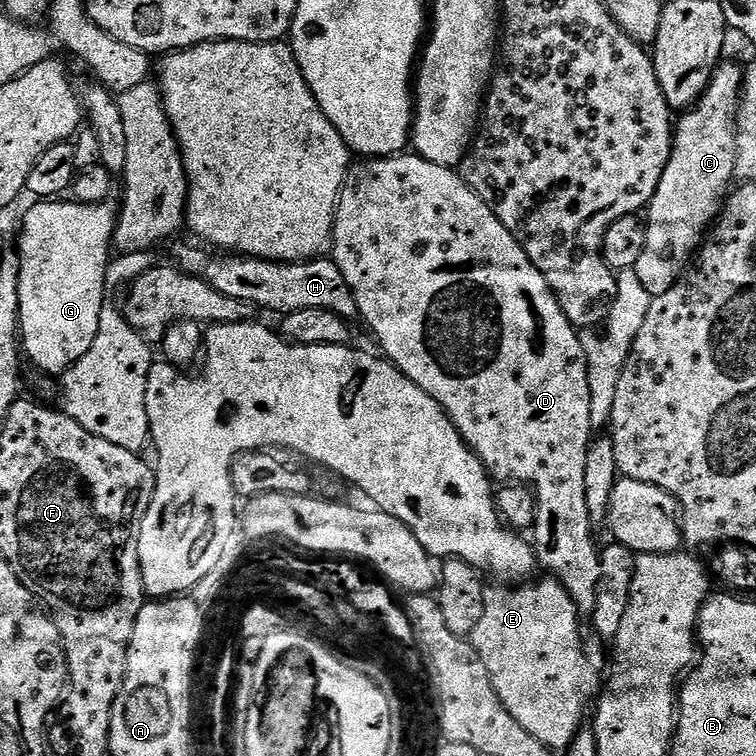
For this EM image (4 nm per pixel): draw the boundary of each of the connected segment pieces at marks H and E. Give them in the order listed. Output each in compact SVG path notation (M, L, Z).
M191 243L177 246L175 263L181 270L192 276L203 276L206 283L214 286L214 290L218 290L230 298L245 300L247 304L253 305L257 309L269 308L272 312L280 312L279 314L287 314L294 310L334 310L334 314L338 314L343 320L352 322L357 319L354 294L350 290L350 286L346 286L346 278L342 278L342 270L338 270L336 261L331 258L317 258L286 264L278 260L259 260L253 256L239 254L212 254L216 256L212 256L208 260L207 254L203 252L205 249L199 243Z
M547 579L540 580L537 584L524 582L519 586L496 586L500 588L493 592L492 589L485 591L482 618L478 618L478 626L474 626L470 639L482 662L486 662L486 670L490 670L494 690L502 706L510 710L514 722L518 722L518 726L522 726L526 734L534 734L534 738L538 738L538 742L548 748L567 750L570 742L579 734L581 728L585 727L584 711L587 708L589 711L590 701L601 691L602 676L600 680L595 666L588 661L588 656L584 653L580 611L576 609L570 594L559 580Z

